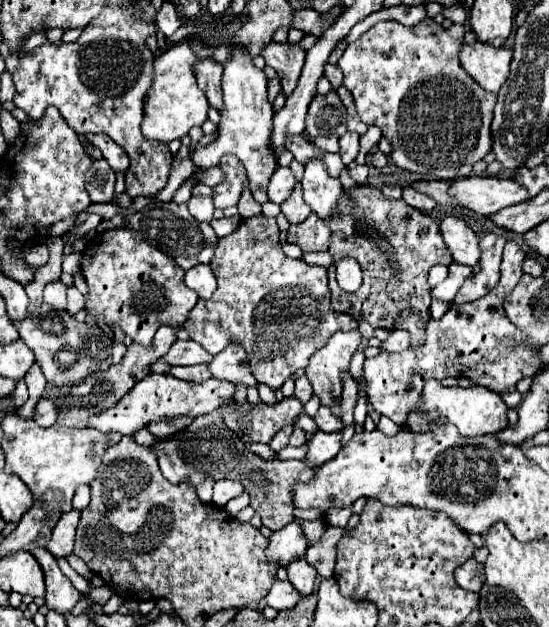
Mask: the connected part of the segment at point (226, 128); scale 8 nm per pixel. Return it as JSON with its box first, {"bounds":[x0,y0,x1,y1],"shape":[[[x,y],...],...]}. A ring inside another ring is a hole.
{"bounds":[193,46,277,204],"shape":[[[233,46],[233,56],[225,62],[223,72],[223,108],[219,120],[219,136],[207,146],[197,146],[193,150],[193,164],[201,170],[213,168],[219,164],[219,158],[225,154],[235,154],[247,172],[247,184],[253,198],[263,204],[267,202],[267,184],[273,172],[277,170],[277,158],[271,150],[271,132],[273,132],[273,110],[267,100],[267,78],[265,74],[251,64],[251,56]]]}

